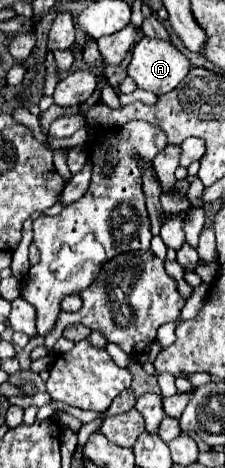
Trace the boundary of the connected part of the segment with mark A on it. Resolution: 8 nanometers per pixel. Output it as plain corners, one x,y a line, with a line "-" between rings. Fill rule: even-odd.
142,38
132,50
126,74
138,84
138,88
160,96
174,90
188,70
188,58
178,52
172,42

